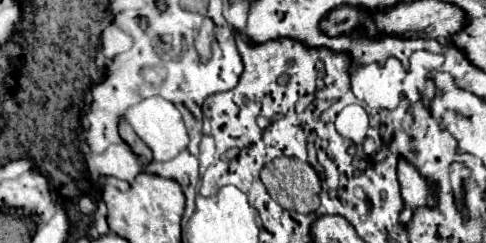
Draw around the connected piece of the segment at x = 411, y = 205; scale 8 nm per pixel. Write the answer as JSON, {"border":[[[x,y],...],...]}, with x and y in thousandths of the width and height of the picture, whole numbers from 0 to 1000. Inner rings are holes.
{"border":[[[823,654],[819,679],[819,737],[827,761],[827,819],[831,819],[831,868],[823,877],[823,909],[840,918],[848,893],[848,868],[864,844],[893,852],[893,794],[885,786],[885,761],[864,728],[864,712],[844,679],[840,663]]]}

